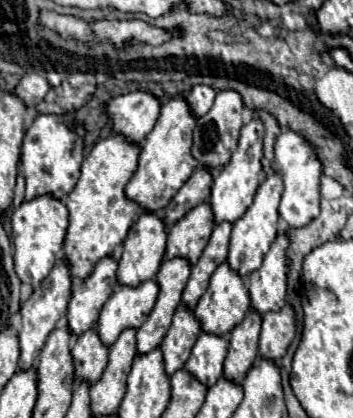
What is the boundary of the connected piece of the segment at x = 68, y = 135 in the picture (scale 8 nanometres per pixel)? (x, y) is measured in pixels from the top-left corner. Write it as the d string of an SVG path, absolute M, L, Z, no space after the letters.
M38 115L34 119L22 143L22 173L26 177L26 201L36 199L40 195L62 199L74 189L84 159L82 139L84 139L84 129L82 125L76 123L74 115L66 117Z

